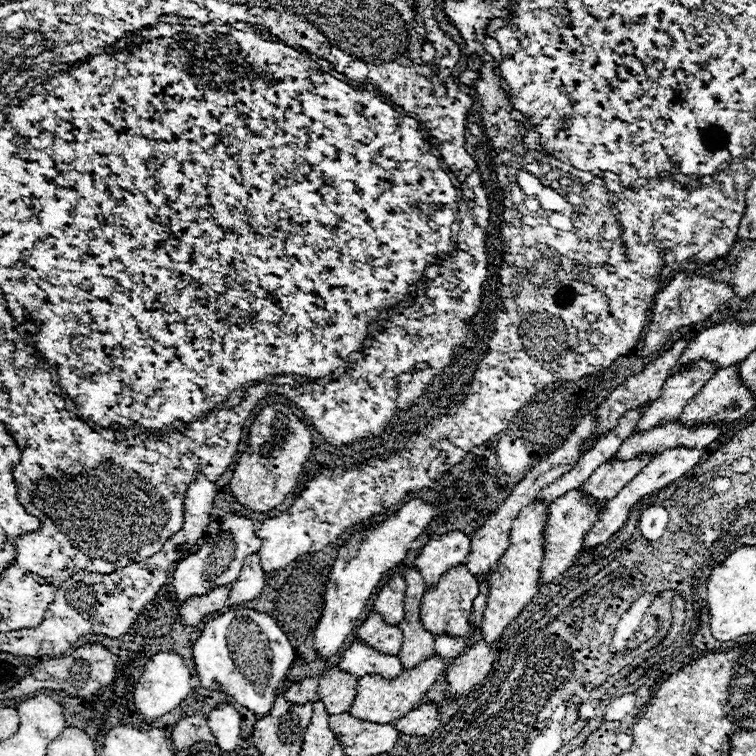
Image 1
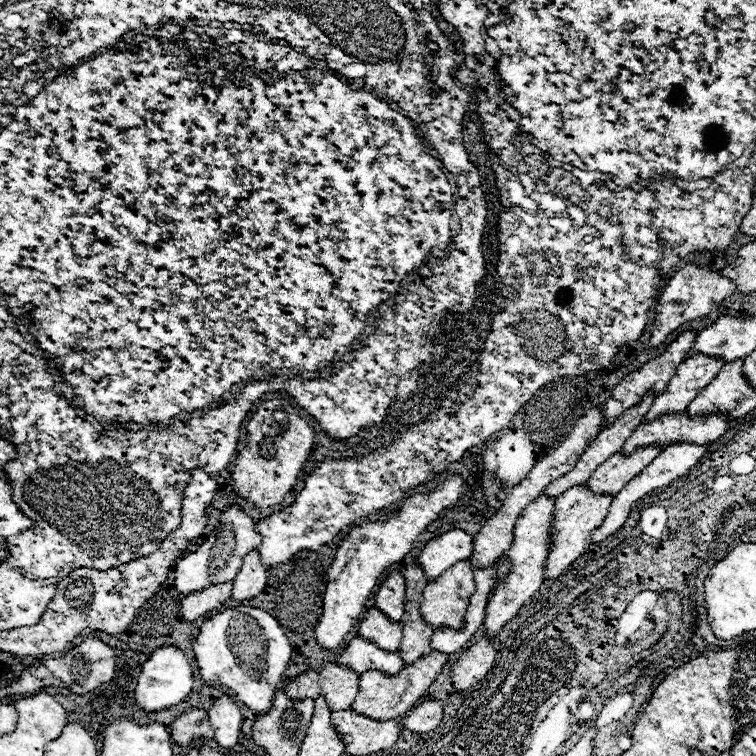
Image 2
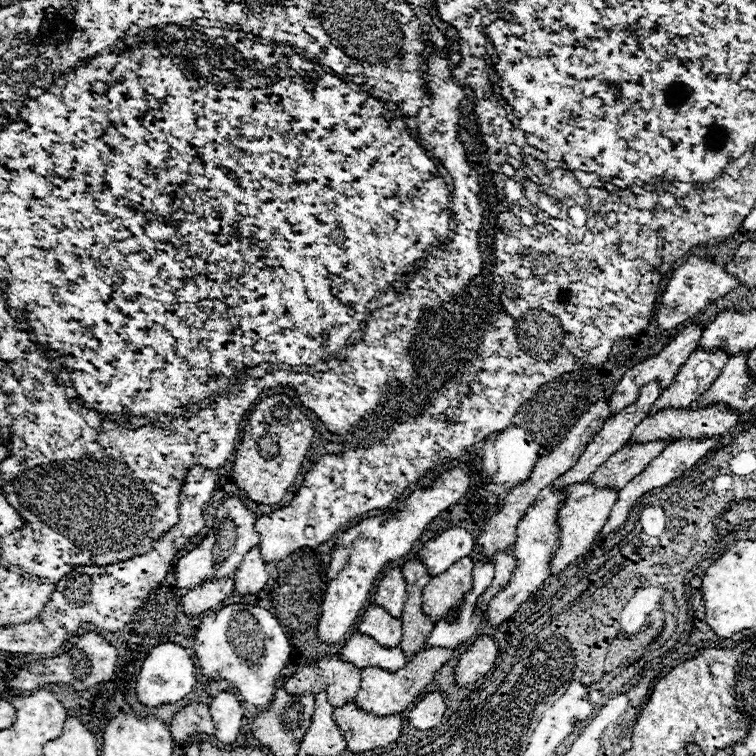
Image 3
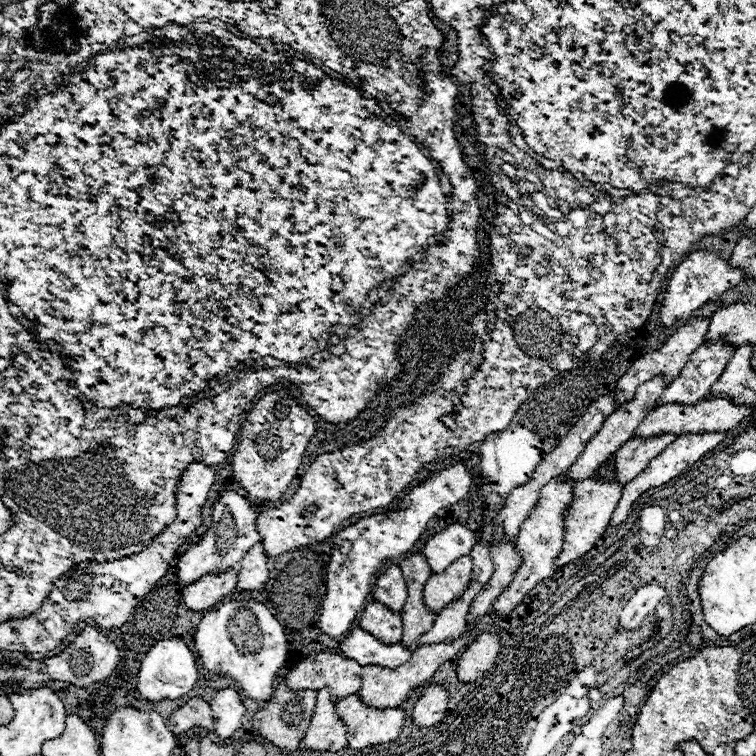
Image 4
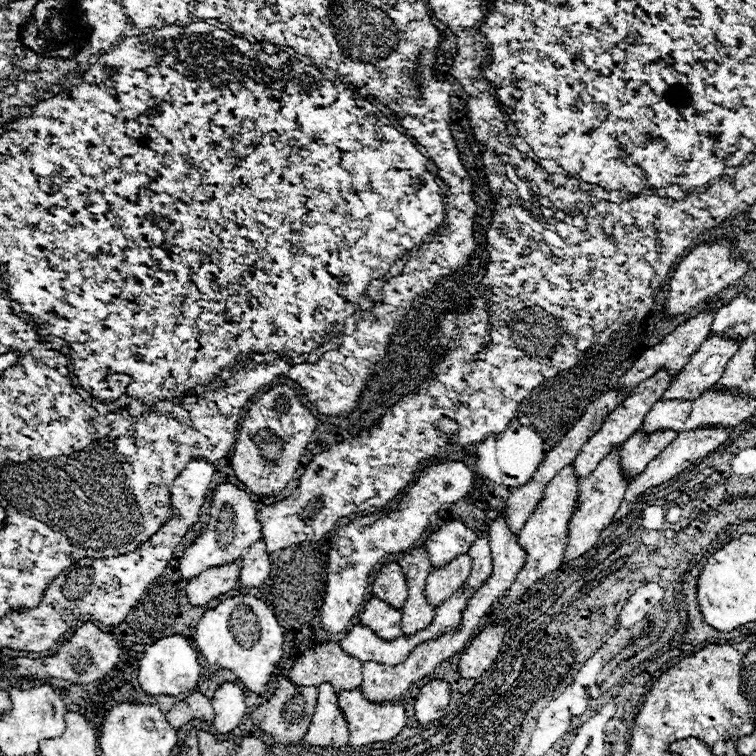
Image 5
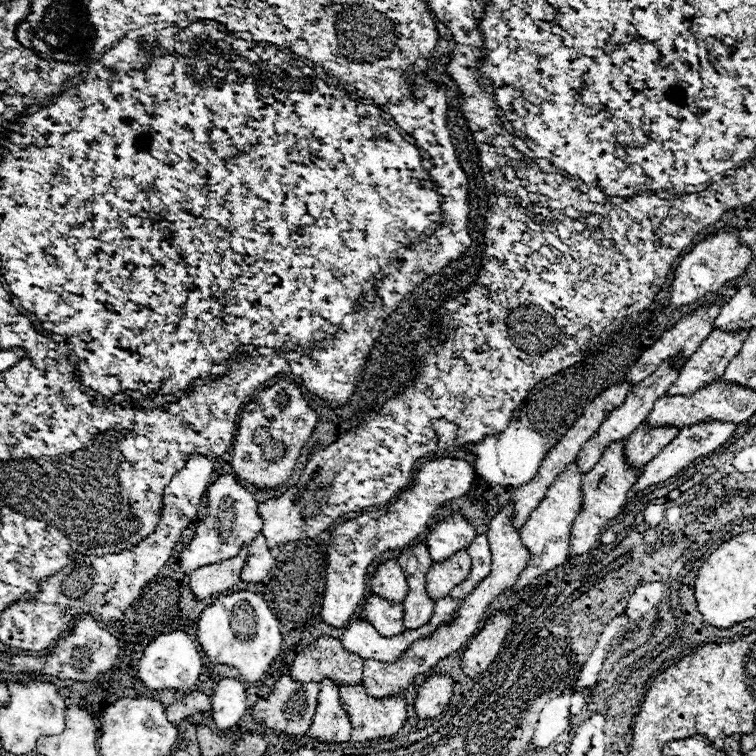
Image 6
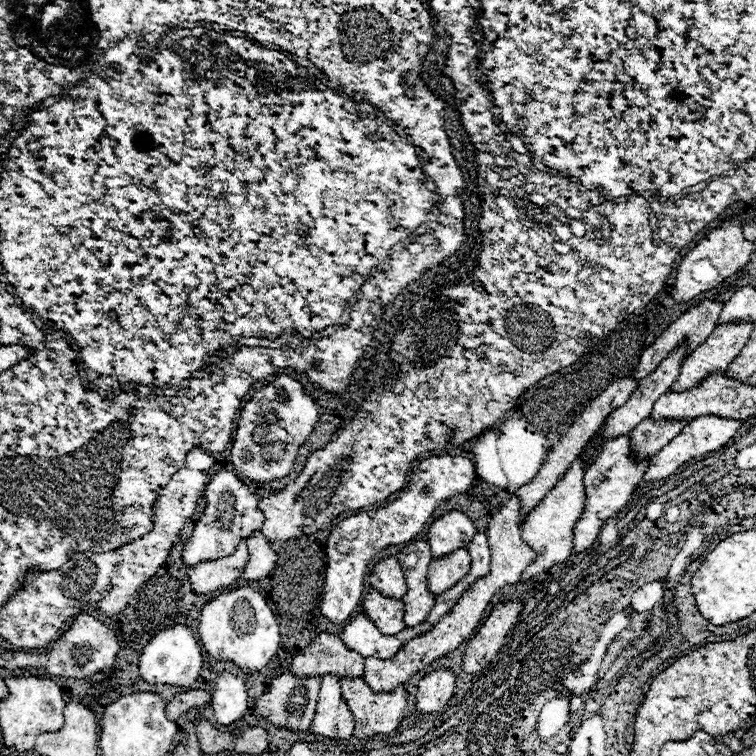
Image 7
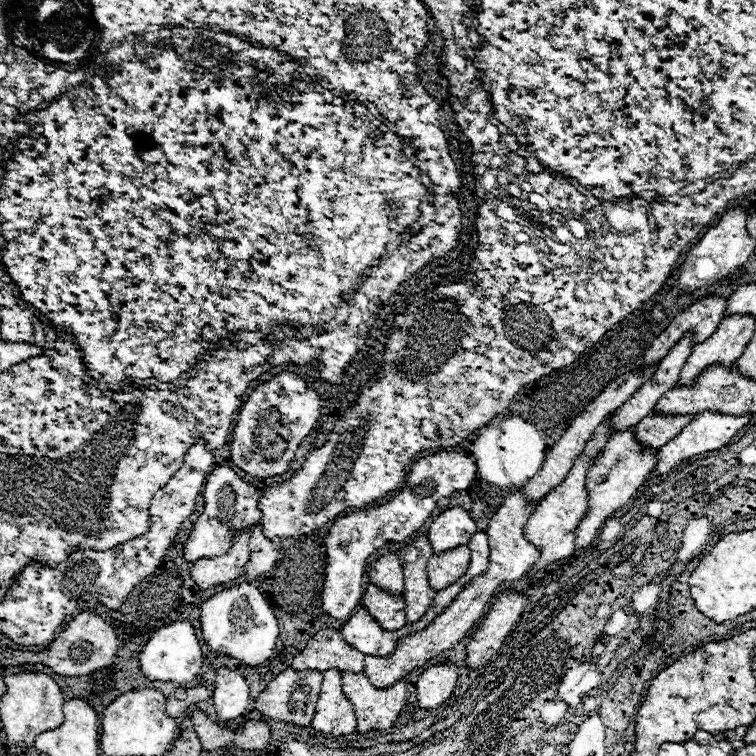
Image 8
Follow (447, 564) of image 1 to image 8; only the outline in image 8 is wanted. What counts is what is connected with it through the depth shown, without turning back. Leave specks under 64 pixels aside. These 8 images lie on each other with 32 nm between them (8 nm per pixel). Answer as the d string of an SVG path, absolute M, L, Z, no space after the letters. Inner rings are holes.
M454 506L444 510L432 520L428 528L428 538L430 538L434 554L438 554L458 544L468 544L474 532L476 532L476 524L470 518L468 510Z

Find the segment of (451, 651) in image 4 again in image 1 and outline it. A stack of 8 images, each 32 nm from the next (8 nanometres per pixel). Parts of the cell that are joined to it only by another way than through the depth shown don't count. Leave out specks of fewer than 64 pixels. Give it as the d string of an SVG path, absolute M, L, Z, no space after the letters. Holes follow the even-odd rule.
M434 654L432 658L424 660L422 664L410 668L410 670L402 670L402 674L394 680L384 680L378 674L366 674L364 678L358 680L358 692L356 698L350 706L350 712L358 718L370 720L370 722L378 722L378 724L386 724L386 722L394 722L398 718L402 718L406 712L414 710L418 706L418 702L426 696L428 688L436 682L438 674L444 672L444 658Z

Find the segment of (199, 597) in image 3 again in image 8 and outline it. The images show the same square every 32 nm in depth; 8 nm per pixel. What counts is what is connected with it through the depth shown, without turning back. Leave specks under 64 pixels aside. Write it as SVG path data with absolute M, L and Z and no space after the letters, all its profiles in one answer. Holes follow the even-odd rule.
M252 528L236 532L232 536L232 548L224 556L196 560L190 568L194 582L200 588L208 590L210 586L238 578L250 560L250 546L248 546L250 544L250 532L252 532Z

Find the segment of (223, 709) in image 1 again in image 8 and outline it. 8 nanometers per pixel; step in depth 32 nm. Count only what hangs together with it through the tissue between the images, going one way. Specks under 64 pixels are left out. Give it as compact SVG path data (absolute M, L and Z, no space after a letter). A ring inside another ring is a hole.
M230 668L216 670L214 682L214 708L220 720L232 720L240 716L250 700L250 688L246 678Z

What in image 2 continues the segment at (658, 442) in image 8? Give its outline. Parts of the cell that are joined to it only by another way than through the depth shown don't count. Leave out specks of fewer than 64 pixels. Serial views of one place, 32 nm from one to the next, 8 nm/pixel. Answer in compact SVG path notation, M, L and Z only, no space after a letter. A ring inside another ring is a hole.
M662 444L650 446L650 448L638 448L638 452L632 452L630 456L622 456L622 452L610 456L602 466L594 470L590 480L586 482L594 492L608 492L608 494L618 494L624 484L628 484L654 456L662 452Z

